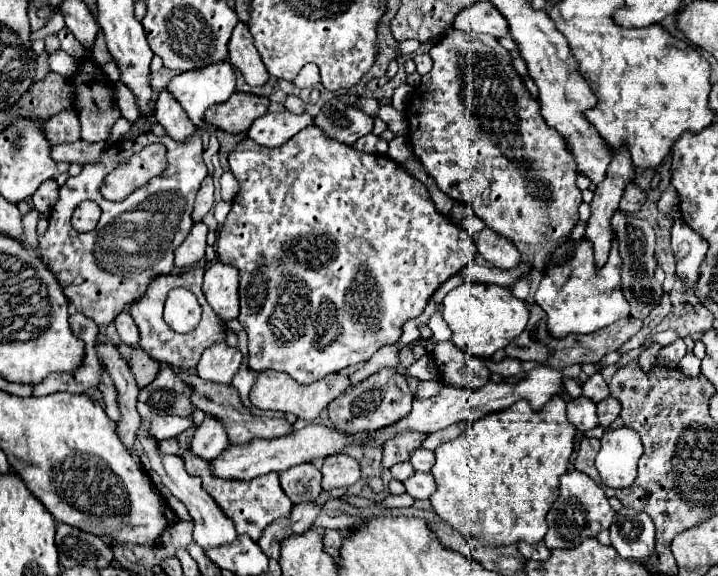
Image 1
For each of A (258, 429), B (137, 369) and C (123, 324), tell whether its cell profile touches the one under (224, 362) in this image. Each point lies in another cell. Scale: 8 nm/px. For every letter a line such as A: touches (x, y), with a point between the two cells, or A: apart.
A: touches (210, 380)
B: apart
C: apart

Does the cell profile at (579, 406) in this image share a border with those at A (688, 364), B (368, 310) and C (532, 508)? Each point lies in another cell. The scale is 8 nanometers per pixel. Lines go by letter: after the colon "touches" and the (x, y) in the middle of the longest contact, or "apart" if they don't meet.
A: apart
B: apart
C: touches (569, 419)

